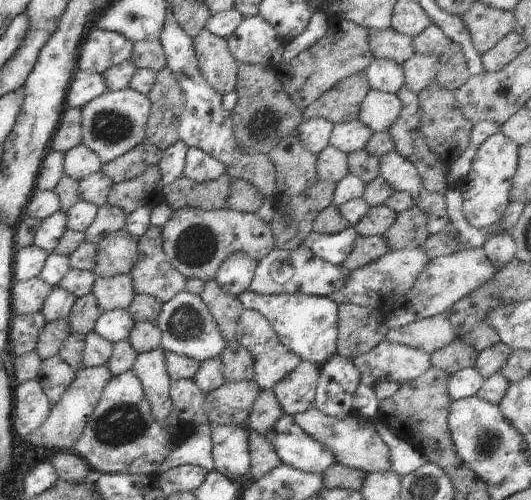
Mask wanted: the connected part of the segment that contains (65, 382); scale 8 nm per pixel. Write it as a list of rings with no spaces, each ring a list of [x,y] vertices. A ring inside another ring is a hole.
[[[56,355],[44,360],[36,380],[40,383],[40,387],[44,389],[44,393],[48,395],[50,402],[56,405],[64,391],[72,385],[75,377],[75,370],[68,363],[62,361],[59,355]]]

